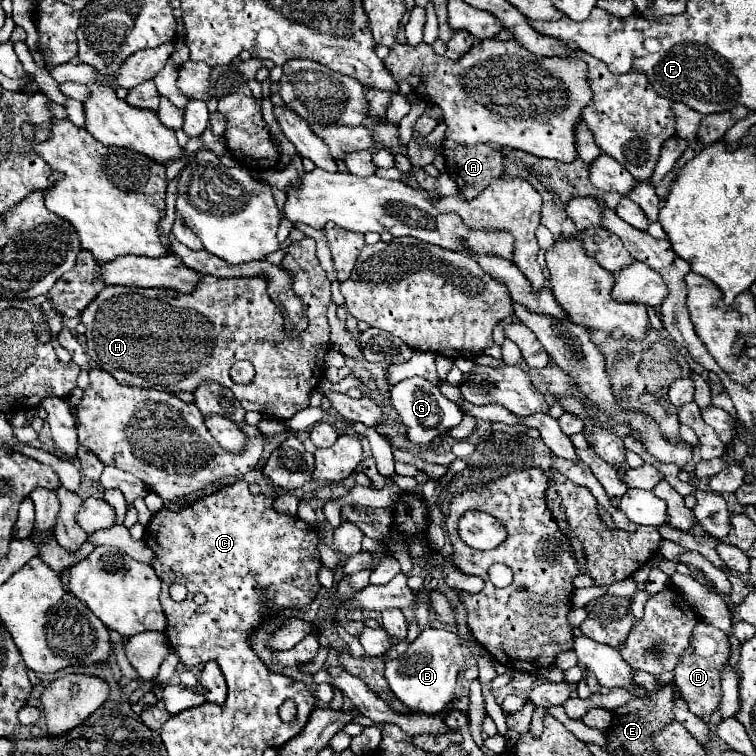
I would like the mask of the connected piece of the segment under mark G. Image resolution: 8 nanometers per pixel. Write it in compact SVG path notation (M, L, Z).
M409 378L393 386L391 390L391 404L397 410L401 424L405 424L407 440L413 444L431 444L439 434L457 426L463 418L457 404L447 400L435 384L425 378Z

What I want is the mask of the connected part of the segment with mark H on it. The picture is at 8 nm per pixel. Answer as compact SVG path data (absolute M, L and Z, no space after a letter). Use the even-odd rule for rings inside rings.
M303 238L289 246L289 252L281 264L281 268L293 274L293 290L301 296L305 314L309 316L309 326L297 336L291 336L283 330L283 314L281 310L267 298L265 280L263 278L215 278L203 276L201 284L193 294L175 294L173 290L159 288L125 288L125 286L107 286L95 302L81 314L81 322L87 328L87 352L99 364L101 370L109 372L117 382L127 386L155 388L167 390L171 394L177 392L193 392L199 382L213 380L221 386L233 390L235 398L241 402L245 410L261 412L263 416L271 416L277 420L289 420L299 410L309 406L309 396L315 386L325 376L325 354L329 346L329 322L327 322L327 304L331 302L329 278L319 266L315 258L315 242L311 238ZM249 360L255 366L253 384L235 384L229 376L231 362Z

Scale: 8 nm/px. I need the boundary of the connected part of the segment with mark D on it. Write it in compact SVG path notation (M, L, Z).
M699 622L693 630L691 644L679 658L679 664L675 666L675 684L681 690L681 694L687 698L689 710L697 716L709 716L719 708L721 702L721 668L729 662L729 638L723 630L717 630L715 626L707 622Z

